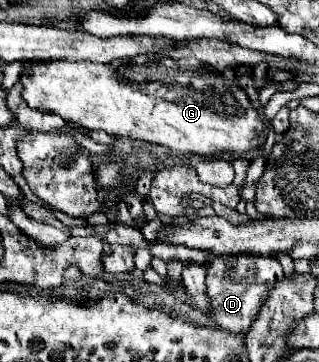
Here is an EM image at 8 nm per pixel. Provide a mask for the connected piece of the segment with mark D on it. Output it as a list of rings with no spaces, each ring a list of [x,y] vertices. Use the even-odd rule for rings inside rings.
[[[222,255],[222,257],[210,257],[210,267],[208,275],[206,275],[206,293],[210,299],[210,313],[208,319],[212,319],[218,327],[228,329],[228,331],[242,331],[248,329],[256,317],[256,313],[260,311],[262,303],[266,301],[266,295],[270,291],[270,287],[274,287],[274,283],[278,279],[284,277],[284,271],[278,263],[278,259],[274,255],[250,255],[246,265],[236,265],[236,257],[234,255]],[[230,267],[236,267],[234,273],[230,273]],[[248,277],[248,281],[232,281],[232,279],[244,279]]]

